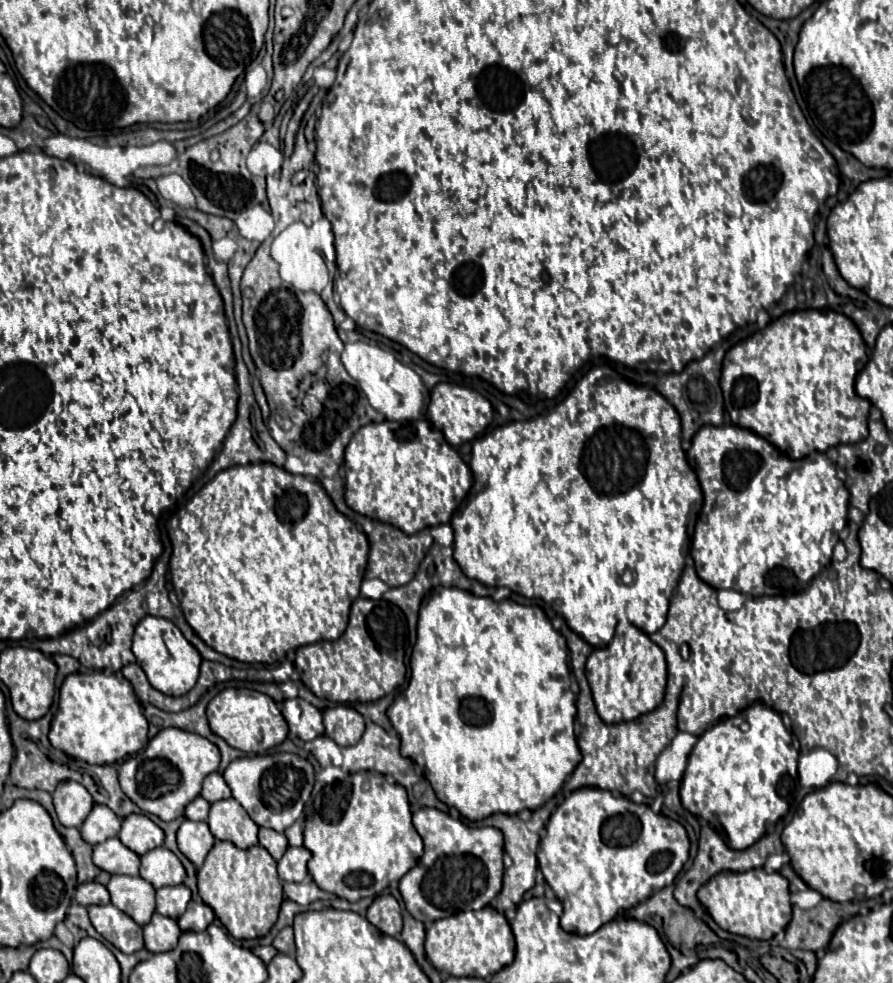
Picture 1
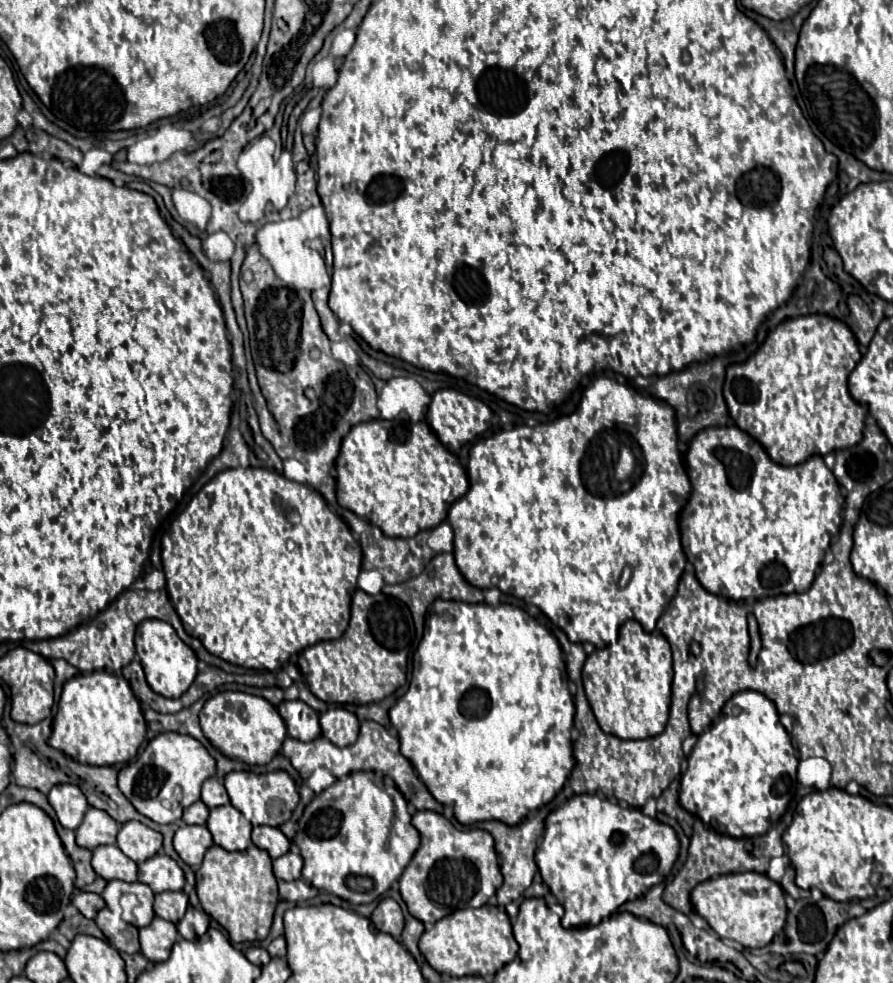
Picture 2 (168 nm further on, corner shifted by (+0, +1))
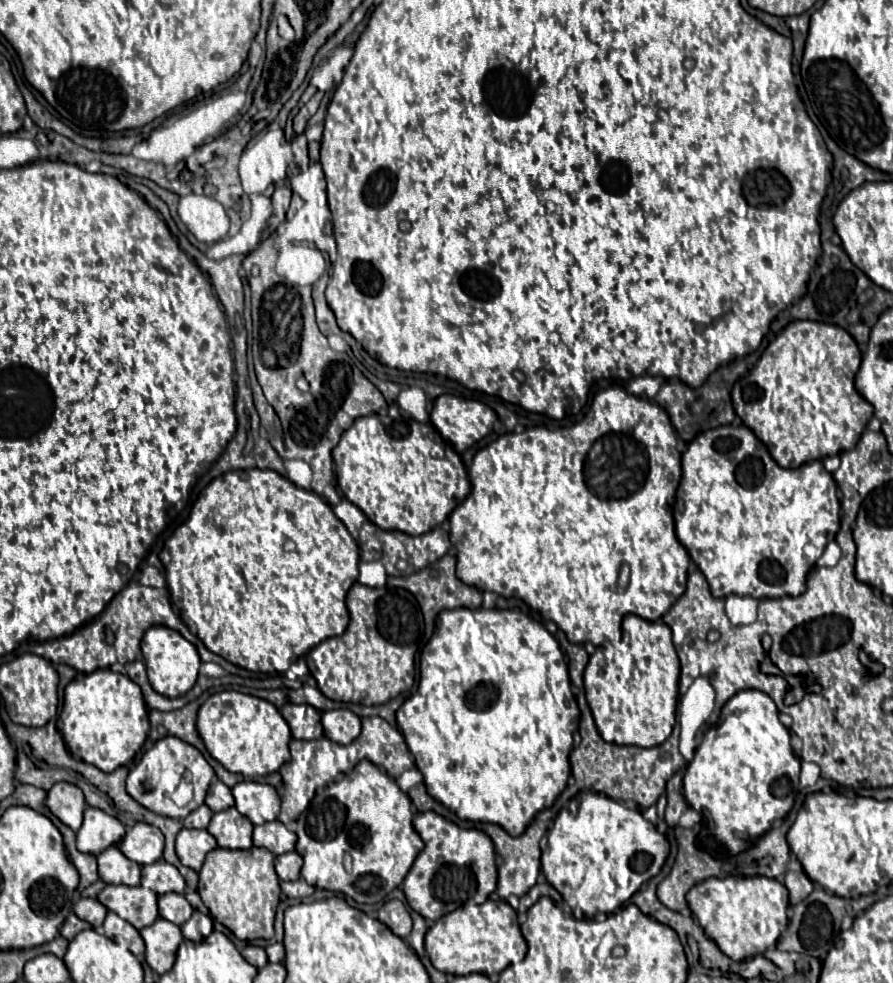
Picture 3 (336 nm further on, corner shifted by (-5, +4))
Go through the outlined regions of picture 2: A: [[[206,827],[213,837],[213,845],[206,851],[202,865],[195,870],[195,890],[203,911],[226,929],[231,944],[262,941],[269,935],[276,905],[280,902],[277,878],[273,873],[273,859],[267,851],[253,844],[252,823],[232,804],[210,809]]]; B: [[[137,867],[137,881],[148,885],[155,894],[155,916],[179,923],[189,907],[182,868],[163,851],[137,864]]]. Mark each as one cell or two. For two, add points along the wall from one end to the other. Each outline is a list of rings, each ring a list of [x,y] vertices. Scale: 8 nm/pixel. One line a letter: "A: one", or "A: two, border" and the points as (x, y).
A: two, border (213, 844), (218, 844), (227, 850), (242, 850), (250, 843), (252, 844)
B: two, border (185, 889), (162, 890), (155, 894)

